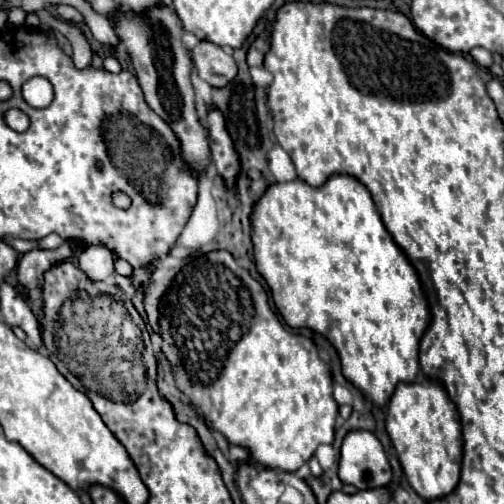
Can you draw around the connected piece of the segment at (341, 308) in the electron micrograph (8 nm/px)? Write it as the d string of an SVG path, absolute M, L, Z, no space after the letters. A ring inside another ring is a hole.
M332 175L328 177L328 181L320 187L312 187L302 179L294 179L288 183L272 183L268 185L268 189L264 191L264 195L254 203L252 209L252 245L254 245L254 263L258 273L266 279L270 291L272 291L272 299L274 305L278 309L278 313L282 315L282 319L290 325L290 327L308 327L316 333L322 333L338 351L340 361L342 361L342 373L344 377L356 385L362 393L366 393L374 405L386 405L392 391L396 389L398 381L414 381L418 377L420 365L418 365L418 343L422 333L428 327L428 319L430 319L430 311L428 311L428 301L424 299L422 293L422 285L420 279L414 271L414 267L410 265L410 261L406 259L406 255L402 253L402 249L394 243L394 239L390 237L390 233L386 231L378 209L372 201L370 191L352 175Z

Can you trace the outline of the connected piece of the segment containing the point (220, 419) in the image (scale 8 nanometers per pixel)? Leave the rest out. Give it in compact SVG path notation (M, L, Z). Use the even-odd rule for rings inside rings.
M212 251L192 259L162 297L160 311L162 353L170 365L176 387L232 445L248 447L254 463L296 471L314 455L320 443L334 441L338 403L332 395L330 365L320 359L318 347L310 337L288 333L282 327L268 305L262 285L252 279L228 251Z

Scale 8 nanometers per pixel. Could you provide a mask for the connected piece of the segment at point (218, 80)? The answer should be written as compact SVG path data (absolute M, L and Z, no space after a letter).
M200 41L192 49L192 61L198 75L212 87L226 87L236 77L236 63L220 45Z

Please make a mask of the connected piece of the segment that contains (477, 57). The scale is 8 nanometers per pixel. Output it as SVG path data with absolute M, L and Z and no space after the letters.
M476 47L476 49L472 49L470 51L470 55L472 55L472 59L480 65L480 67L490 67L492 65L492 53L488 51L488 49L484 49L484 47Z

